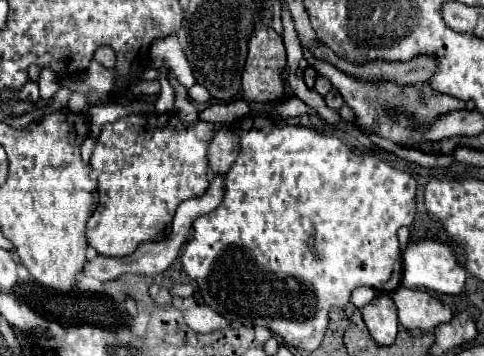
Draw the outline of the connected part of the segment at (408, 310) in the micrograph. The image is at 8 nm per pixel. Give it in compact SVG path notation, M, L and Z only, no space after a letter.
M398 287L392 293L392 299L398 307L398 321L404 329L424 329L430 331L452 319L450 307L442 305L436 297L426 291Z

